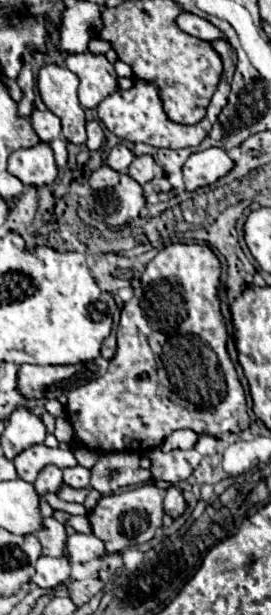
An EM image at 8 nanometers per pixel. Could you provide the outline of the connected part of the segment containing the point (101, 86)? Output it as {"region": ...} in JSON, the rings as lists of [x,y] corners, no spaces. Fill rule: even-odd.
{"region":[[[68,54],[66,66],[78,76],[78,98],[84,108],[96,108],[100,100],[118,90],[118,74],[104,54]]]}

